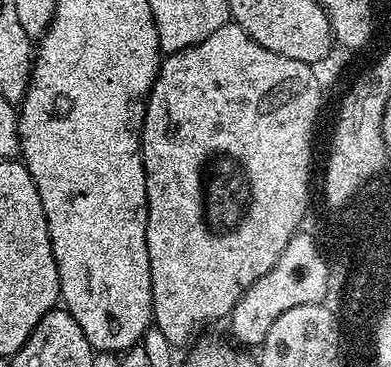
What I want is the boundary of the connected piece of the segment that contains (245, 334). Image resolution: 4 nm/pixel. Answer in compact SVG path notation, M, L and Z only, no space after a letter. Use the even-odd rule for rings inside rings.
M298 232L289 239L287 248L275 260L271 272L259 276L247 292L235 304L230 312L227 325L233 333L232 341L245 348L257 348L264 342L267 332L271 332L271 324L283 316L283 312L291 312L291 308L300 306L316 306L324 303L328 297L327 276L329 263L322 247L309 234Z

